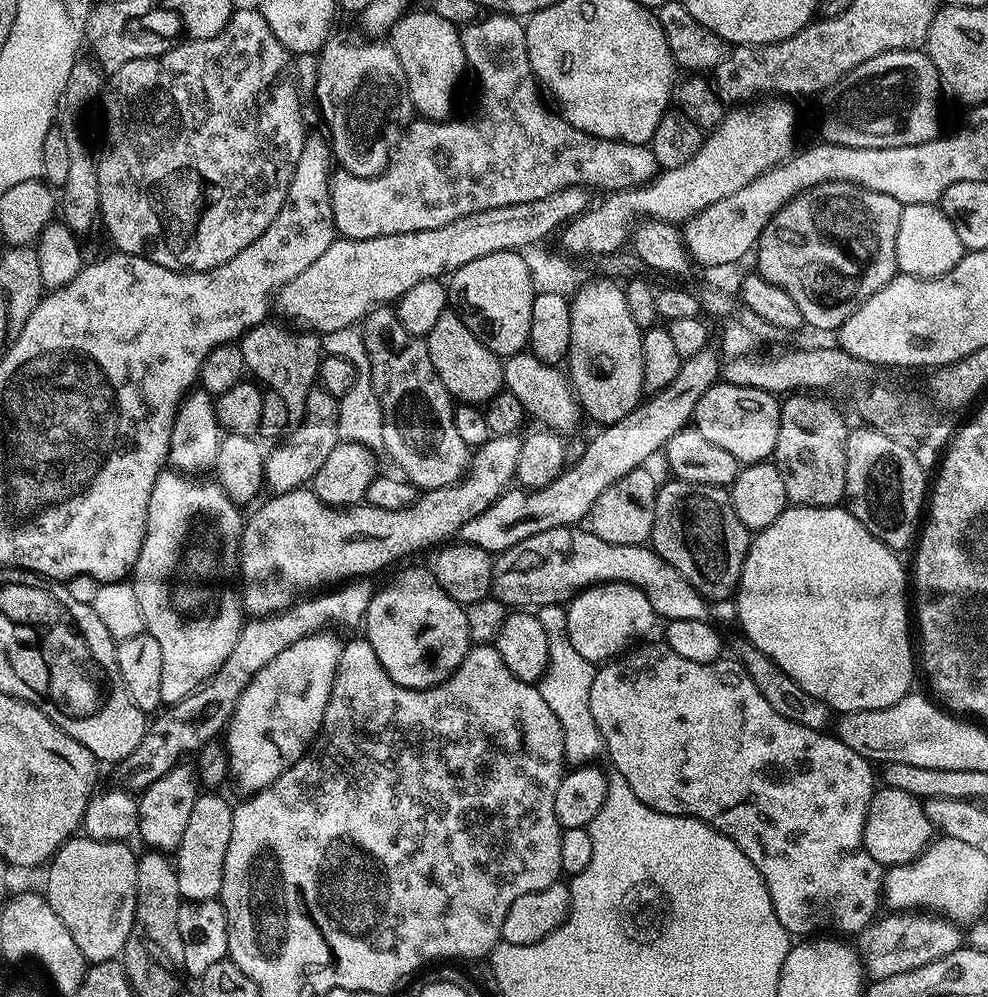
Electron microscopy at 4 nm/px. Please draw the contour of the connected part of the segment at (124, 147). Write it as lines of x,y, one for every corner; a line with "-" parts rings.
237,7
231,17
229,17
224,29
218,35
205,40
188,40
183,42
177,48
169,47
160,56
146,57
126,62
117,72
111,73
107,77
106,83
103,85
102,91
98,97
98,105
104,111
104,153
99,153
96,161
96,173
98,174
98,194
100,195
100,219
103,227
108,227
108,236
116,243
115,247
121,252
128,252
131,256
141,256
150,262
154,262
158,266
166,266
173,268
176,272
205,272
206,270
218,266
222,262
226,262
238,254
242,250
246,250
246,246
250,246
250,242
254,242
264,231
266,226
270,226
270,222
274,222
274,218
278,214
278,210
282,210
282,206
286,202
286,194
288,187
292,181
294,170
298,166
298,154
302,154
302,146
306,129
304,129
304,116
300,113
300,100
302,101
302,93
298,87
298,81
294,75
294,60
288,49
282,46
282,42
278,42
278,38
274,38
274,30
270,30
270,26
266,26
266,18
262,18
262,14
257,12
255,7
248,8

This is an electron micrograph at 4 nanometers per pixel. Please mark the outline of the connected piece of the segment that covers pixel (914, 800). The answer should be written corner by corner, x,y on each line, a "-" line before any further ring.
877,787
872,793
864,822
864,848
881,866
904,864
913,859
929,843
934,829
924,812
922,800
906,790

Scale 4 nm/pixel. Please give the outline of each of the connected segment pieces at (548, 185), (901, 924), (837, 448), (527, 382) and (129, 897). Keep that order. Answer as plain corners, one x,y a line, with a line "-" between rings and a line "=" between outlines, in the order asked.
511,14
488,15
485,20
480,18
467,25
460,34
467,67
476,71
484,87
480,117
473,124
462,124
457,118
447,122
413,119
404,129
382,175
352,176
343,170
337,171
332,178
332,213
341,237
365,240
386,234
432,230
474,212
534,202
563,188
632,188
635,184
647,185
657,175
658,165
651,147
591,136
575,128
559,111
551,112
540,97
542,85
530,66
524,24
=
888,914
863,928
855,937
855,951
865,973
872,980
890,978
890,974
902,974
926,962
934,962
962,947
960,932
955,923
934,914
=
792,394
780,406
780,433
774,453
776,469
786,482
786,494
793,505
801,508
835,508
845,499
846,490
846,442
849,425
844,425
844,416
832,404
818,400
812,394
=
531,351
517,352
504,360
504,388
522,402
525,413
541,420
545,429
557,434
572,432
580,424
582,405
570,383
569,377
559,367
543,364
533,357
=
76,834
65,840
50,860
47,902
70,930
70,938
74,938
85,960
92,964
117,959
134,926
138,856
128,847
118,840
92,840

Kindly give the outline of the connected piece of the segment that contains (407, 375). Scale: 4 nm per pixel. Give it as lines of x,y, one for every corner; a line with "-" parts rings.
377,306
362,321
364,345
370,358
372,389
384,411
383,451
392,455
392,460
401,468
409,484
420,490
441,488
458,484
470,468
470,450
462,438
458,438
458,429
454,426
454,401
452,395
442,386
442,378
430,362
427,343
423,339
413,338
406,325
400,321
397,309
392,306

